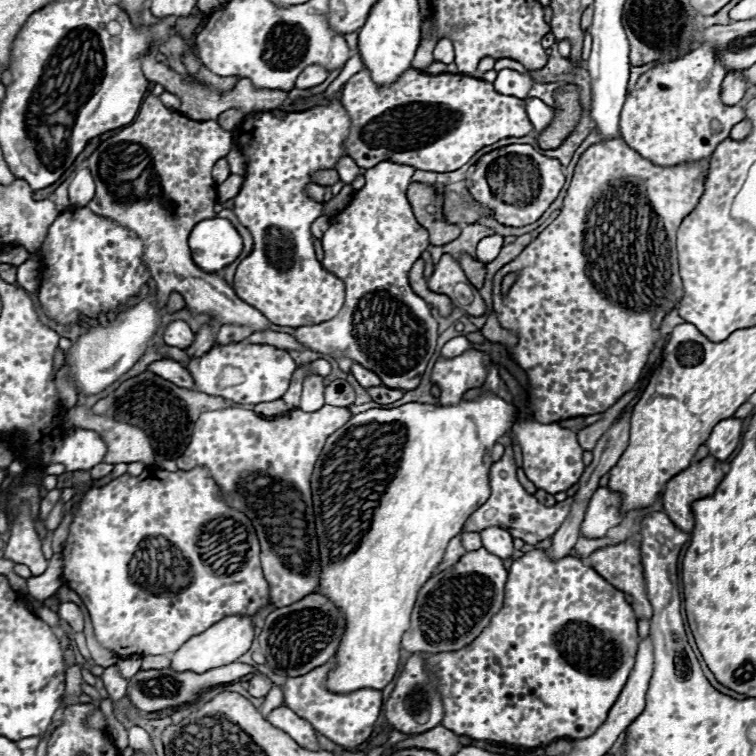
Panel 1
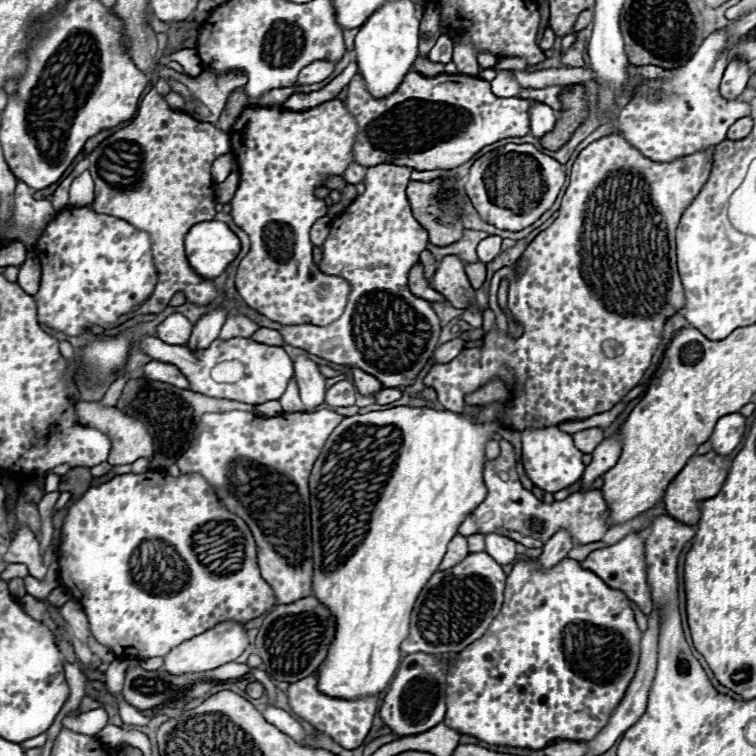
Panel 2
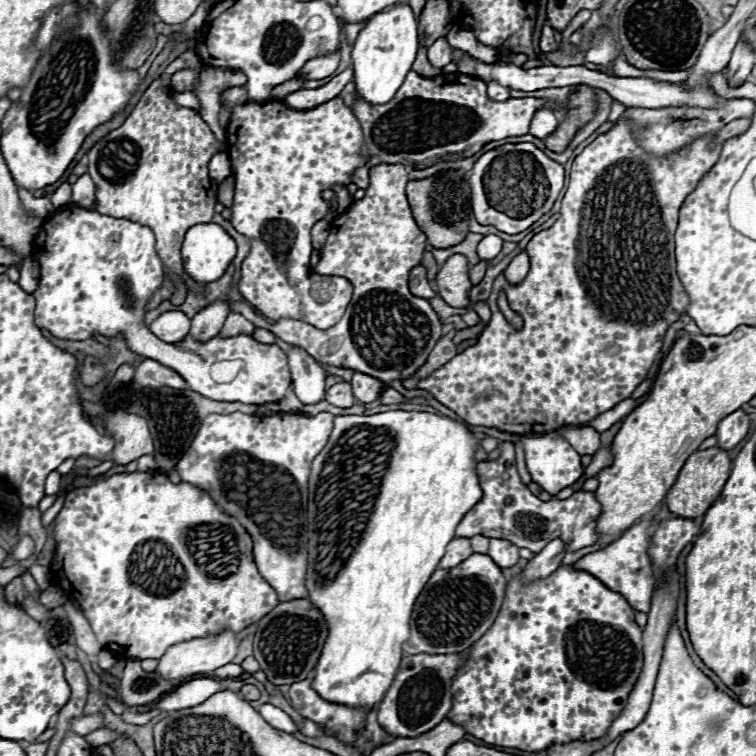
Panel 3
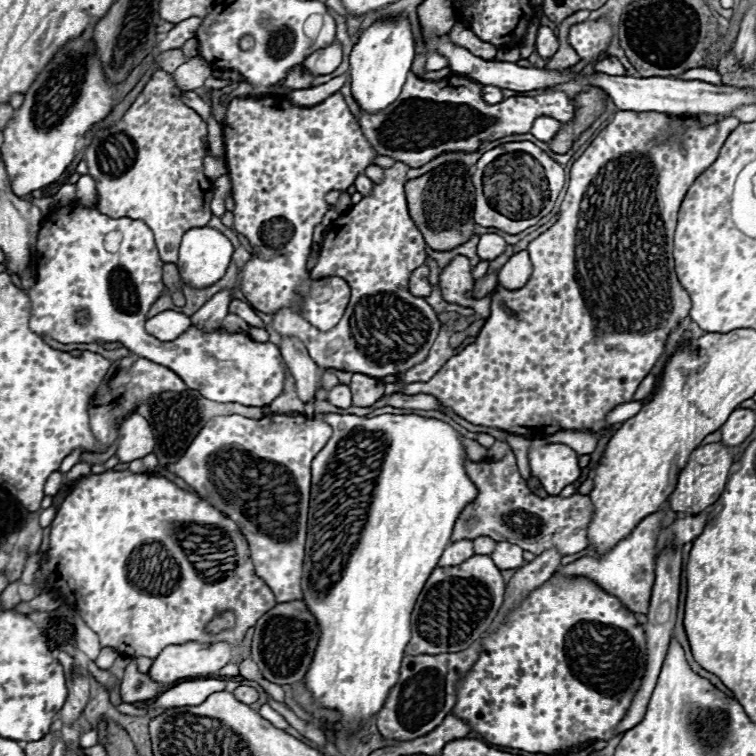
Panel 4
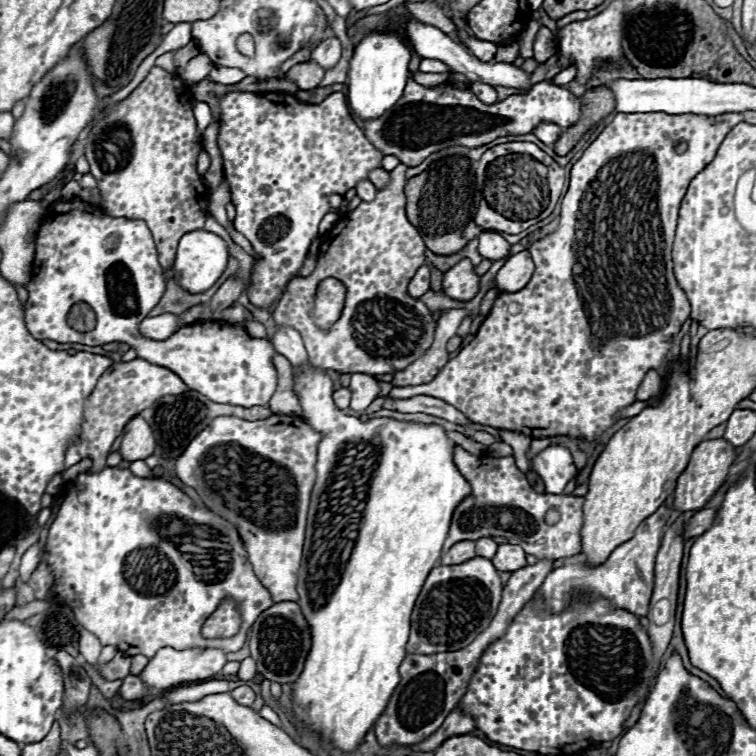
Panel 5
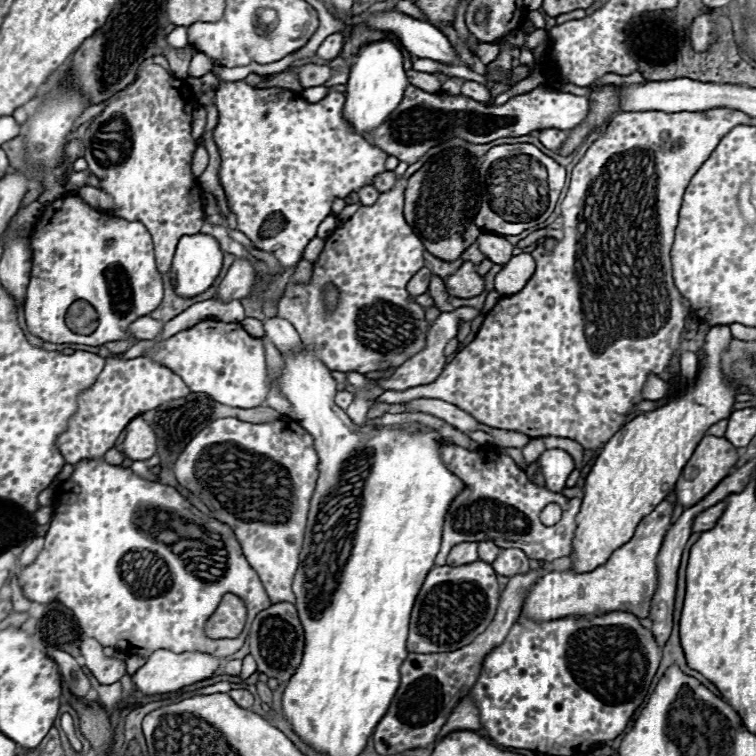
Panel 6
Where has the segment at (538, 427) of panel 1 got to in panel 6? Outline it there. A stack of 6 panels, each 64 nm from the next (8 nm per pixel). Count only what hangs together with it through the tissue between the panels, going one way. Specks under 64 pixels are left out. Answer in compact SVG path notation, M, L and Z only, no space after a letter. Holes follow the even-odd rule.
M552 448L552 450L546 450L538 458L538 466L544 474L546 488L552 492L562 492L568 476L574 470L574 460L568 452L564 452L560 448Z

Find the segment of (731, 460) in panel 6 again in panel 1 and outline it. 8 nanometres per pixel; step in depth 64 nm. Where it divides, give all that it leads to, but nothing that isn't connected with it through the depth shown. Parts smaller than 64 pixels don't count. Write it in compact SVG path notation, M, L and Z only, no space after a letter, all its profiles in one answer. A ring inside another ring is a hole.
M708 456L696 464L690 464L684 472L676 474L662 492L664 512L686 534L694 528L692 502L714 494L724 478L724 466L716 458Z

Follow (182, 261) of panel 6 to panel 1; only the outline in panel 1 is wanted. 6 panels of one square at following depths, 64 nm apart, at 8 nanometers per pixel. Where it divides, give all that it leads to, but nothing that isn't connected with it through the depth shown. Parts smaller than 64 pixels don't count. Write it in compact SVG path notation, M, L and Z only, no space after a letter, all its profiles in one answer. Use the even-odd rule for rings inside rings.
M226 218L202 220L190 234L190 250L194 262L206 272L220 272L232 264L242 252L242 236Z

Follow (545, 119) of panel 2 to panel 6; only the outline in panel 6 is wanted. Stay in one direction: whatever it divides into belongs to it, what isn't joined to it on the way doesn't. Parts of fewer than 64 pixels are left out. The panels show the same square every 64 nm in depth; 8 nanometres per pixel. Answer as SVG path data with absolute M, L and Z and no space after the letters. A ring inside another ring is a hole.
M540 130L538 132L538 138L540 138L540 142L546 146L546 148L550 148L550 150L558 150L560 146L562 146L562 142L566 140L566 132L564 130Z

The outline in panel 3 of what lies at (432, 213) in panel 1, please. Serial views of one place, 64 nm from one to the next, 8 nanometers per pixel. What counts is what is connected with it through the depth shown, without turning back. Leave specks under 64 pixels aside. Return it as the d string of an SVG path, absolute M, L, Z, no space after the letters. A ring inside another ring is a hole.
M444 170L426 180L410 180L406 186L406 194L416 224L428 236L428 242L434 248L450 248L466 238L470 198L468 198L468 184L464 172Z

